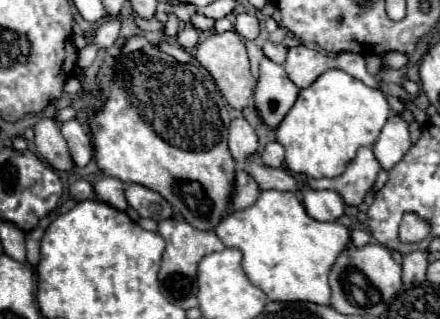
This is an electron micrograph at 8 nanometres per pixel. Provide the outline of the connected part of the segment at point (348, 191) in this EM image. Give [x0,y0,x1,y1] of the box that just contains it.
[305,148,381,206]

